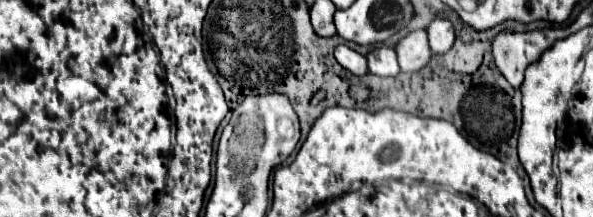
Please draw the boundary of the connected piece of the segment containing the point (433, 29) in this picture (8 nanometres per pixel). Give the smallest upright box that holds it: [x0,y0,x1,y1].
[427,19,455,53]

